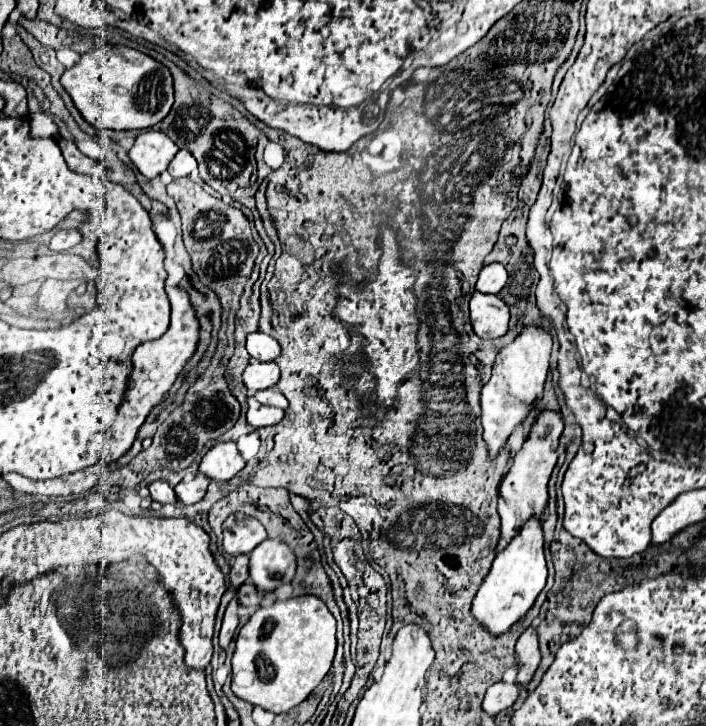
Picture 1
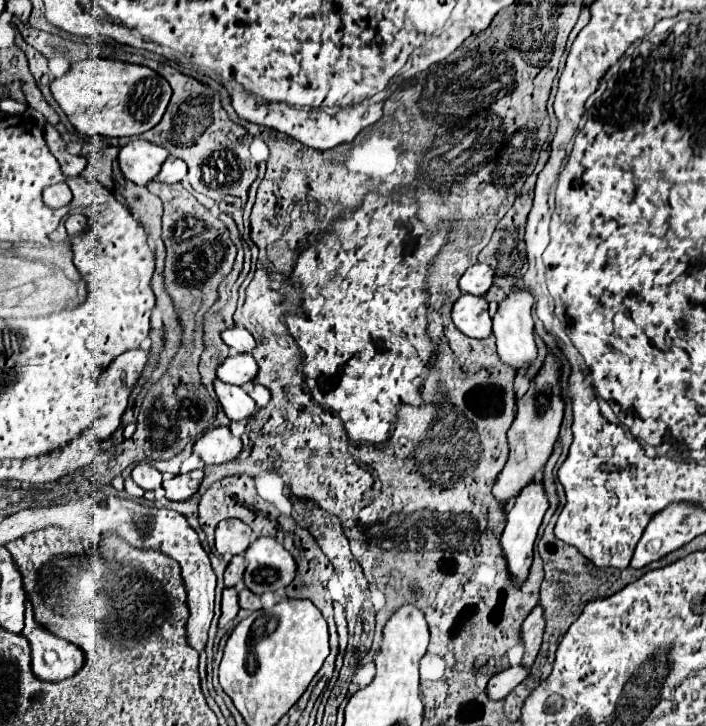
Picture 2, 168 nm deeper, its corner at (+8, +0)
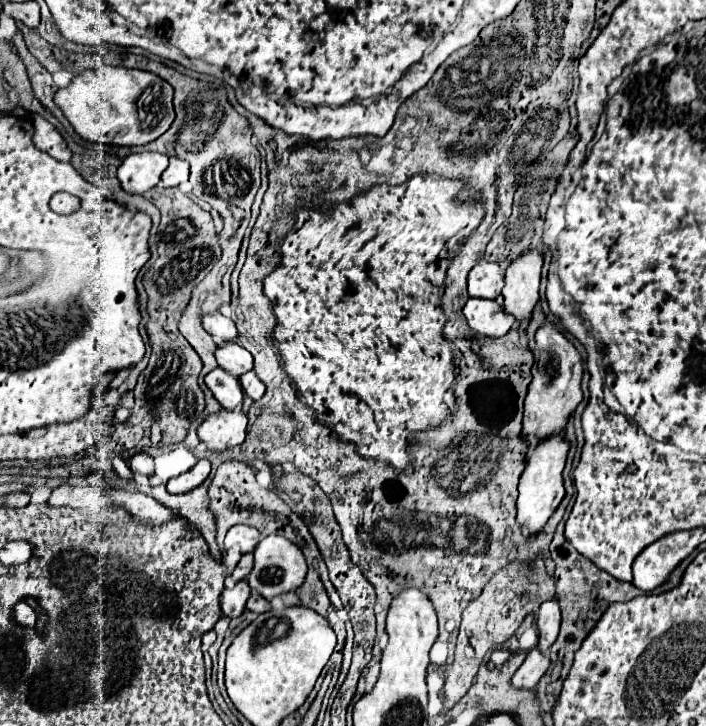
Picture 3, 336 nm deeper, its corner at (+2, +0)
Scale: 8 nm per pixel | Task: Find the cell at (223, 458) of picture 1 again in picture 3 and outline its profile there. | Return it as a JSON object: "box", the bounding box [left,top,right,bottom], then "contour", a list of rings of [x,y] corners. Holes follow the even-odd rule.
{"box":[198,410,248,452],"contour":[[[222,410],[214,416],[208,416],[200,424],[198,438],[214,452],[228,450],[228,448],[240,446],[244,442],[246,426],[248,426],[248,418],[244,412]]]}

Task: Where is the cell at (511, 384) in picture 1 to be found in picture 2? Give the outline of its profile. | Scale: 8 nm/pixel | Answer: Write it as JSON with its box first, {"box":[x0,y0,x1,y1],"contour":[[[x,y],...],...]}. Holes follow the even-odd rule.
{"box":[492,288,538,370],"contour":[[[510,288],[506,298],[498,304],[496,314],[492,316],[492,332],[496,336],[496,346],[500,358],[514,366],[516,370],[524,370],[538,354],[536,342],[534,342],[534,320],[532,320],[532,306],[534,306],[534,296],[526,288]]]}

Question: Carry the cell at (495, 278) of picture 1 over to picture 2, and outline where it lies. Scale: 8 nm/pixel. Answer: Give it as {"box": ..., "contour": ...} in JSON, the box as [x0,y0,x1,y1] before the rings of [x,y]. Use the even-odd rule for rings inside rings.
{"box":[458,264,494,296],"contour":[[[474,264],[462,274],[458,286],[460,286],[460,292],[484,296],[492,286],[492,278],[494,278],[494,272],[492,268],[488,268],[488,264]]]}

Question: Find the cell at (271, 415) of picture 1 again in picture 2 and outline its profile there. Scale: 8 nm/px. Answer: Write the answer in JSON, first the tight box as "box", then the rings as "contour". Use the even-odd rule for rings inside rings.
{"box":[214,378,256,420],"contour":[[[218,378],[214,380],[214,392],[220,408],[230,420],[242,420],[250,418],[256,412],[256,404],[250,400],[246,390],[242,386],[234,384],[224,384]]]}

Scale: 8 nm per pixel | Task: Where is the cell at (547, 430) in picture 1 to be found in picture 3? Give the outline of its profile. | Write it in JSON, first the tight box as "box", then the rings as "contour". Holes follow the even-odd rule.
{"box":[522,324,582,450],"contour":[[[552,324],[538,328],[534,358],[536,364],[532,368],[532,382],[528,386],[528,394],[524,400],[524,422],[522,422],[522,438],[528,450],[536,448],[540,440],[550,438],[550,434],[560,434],[574,408],[582,402],[580,354]]]}

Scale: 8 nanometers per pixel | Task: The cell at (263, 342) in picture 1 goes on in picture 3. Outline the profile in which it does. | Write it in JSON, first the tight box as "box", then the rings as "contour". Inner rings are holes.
{"box":[202,312,238,344],"contour":[[[220,312],[204,316],[204,318],[202,318],[202,326],[204,326],[204,330],[216,340],[216,344],[226,344],[228,340],[234,340],[234,342],[238,340],[236,324],[234,324],[230,318],[222,316]]]}

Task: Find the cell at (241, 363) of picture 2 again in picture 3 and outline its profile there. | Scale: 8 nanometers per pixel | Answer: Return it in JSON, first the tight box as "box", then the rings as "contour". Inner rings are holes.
{"box":[216,342,254,376],"contour":[[[228,342],[224,346],[220,346],[216,350],[216,360],[218,360],[218,366],[226,372],[230,372],[232,376],[242,376],[242,372],[250,372],[252,366],[254,366],[254,360],[250,356],[248,350],[244,350],[242,346],[234,344],[234,342]]]}

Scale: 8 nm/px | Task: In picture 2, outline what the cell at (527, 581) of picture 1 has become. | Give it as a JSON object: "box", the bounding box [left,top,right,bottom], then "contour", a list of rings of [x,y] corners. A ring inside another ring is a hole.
{"box":[502,478,550,584],"contour":[[[534,478],[532,484],[524,486],[512,498],[512,502],[508,506],[508,522],[506,522],[506,528],[504,528],[504,534],[502,534],[502,550],[504,550],[504,556],[508,560],[508,568],[512,572],[512,578],[518,584],[528,578],[528,570],[530,570],[530,564],[532,564],[532,546],[534,546],[538,526],[542,524],[542,518],[544,518],[548,506],[550,504],[548,504],[548,496],[544,492],[544,484],[538,478]]]}

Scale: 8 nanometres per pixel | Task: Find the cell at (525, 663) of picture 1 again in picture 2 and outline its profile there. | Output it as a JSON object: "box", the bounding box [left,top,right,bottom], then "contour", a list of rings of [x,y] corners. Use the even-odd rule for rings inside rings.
{"box":[522,606,546,666],"contour":[[[536,606],[522,624],[522,640],[524,640],[524,646],[526,646],[526,652],[524,652],[524,658],[522,658],[524,666],[532,666],[534,660],[536,660],[536,654],[538,654],[540,644],[542,644],[544,624],[546,622],[544,622],[544,608],[542,606]]]}

